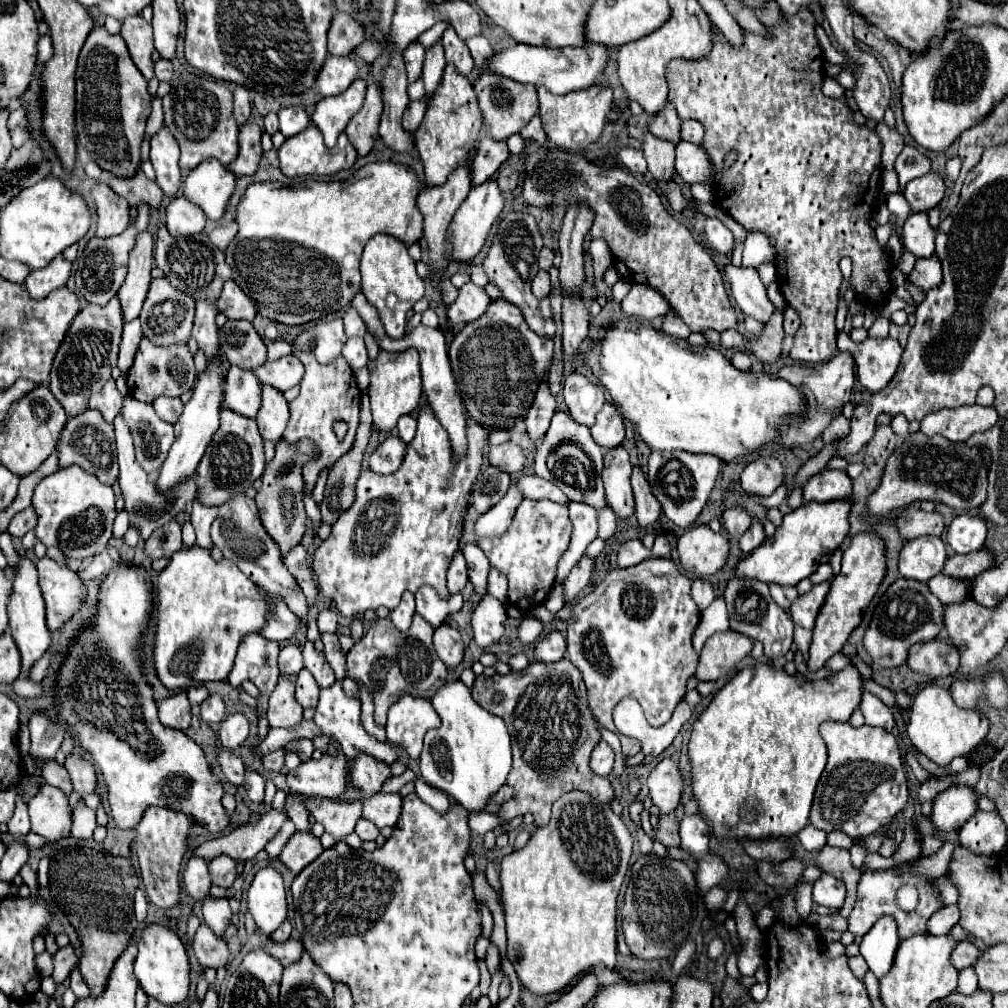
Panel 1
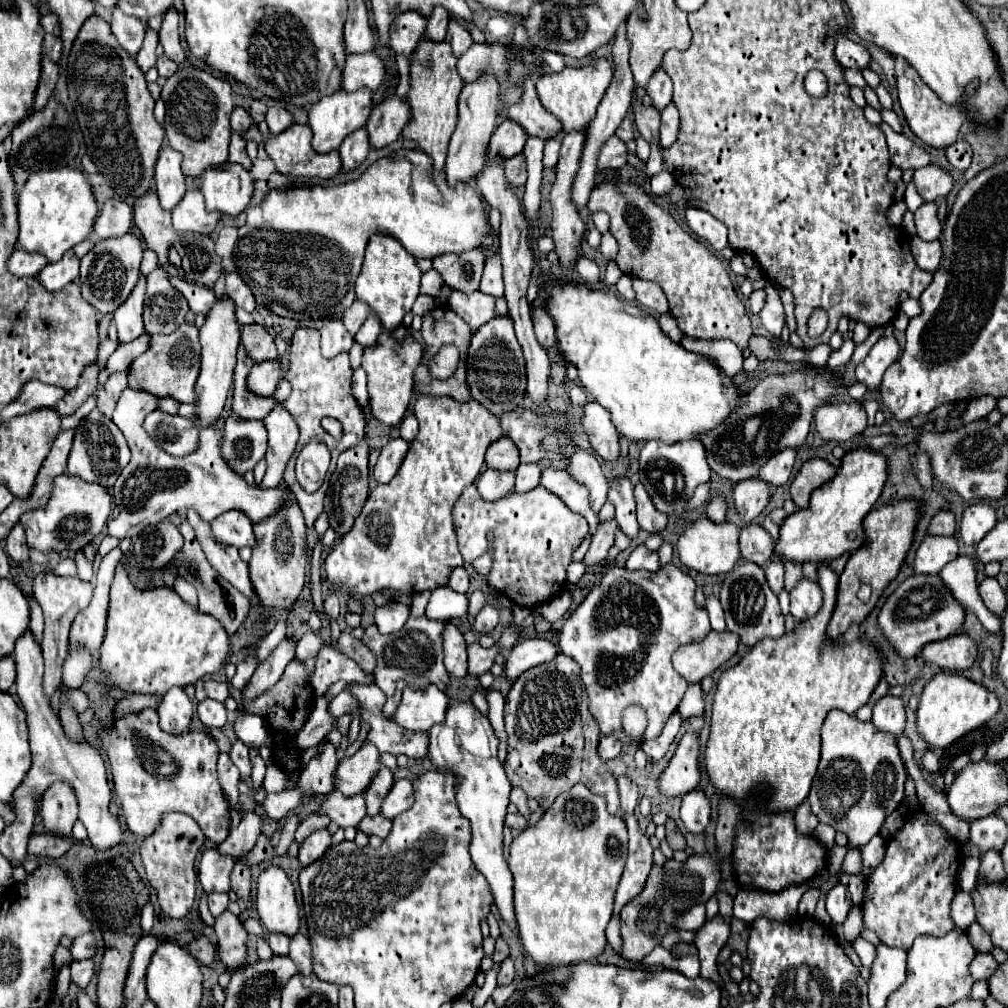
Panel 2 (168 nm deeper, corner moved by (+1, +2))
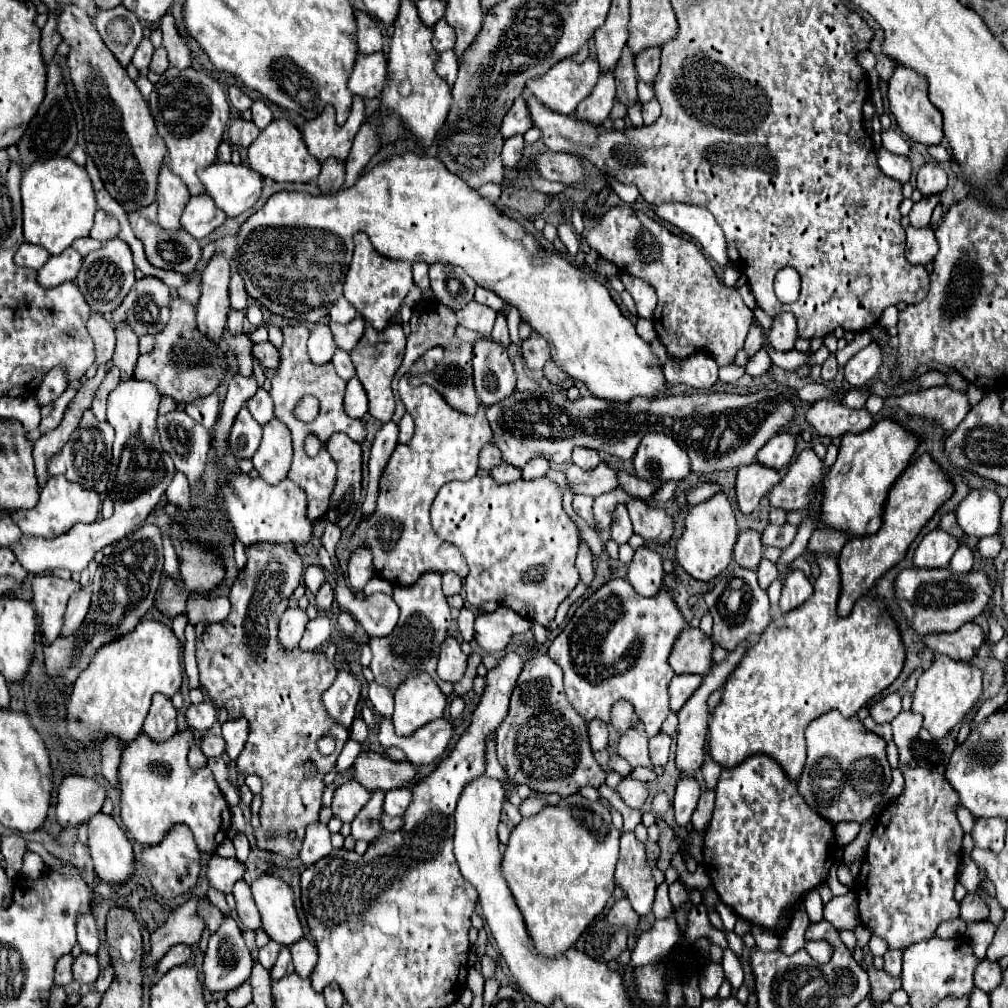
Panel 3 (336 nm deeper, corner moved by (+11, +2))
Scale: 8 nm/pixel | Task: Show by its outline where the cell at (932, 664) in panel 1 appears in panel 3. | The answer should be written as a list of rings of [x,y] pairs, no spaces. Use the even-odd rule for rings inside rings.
[[[965,623],[955,633],[933,633],[925,637],[925,645],[933,653],[949,655],[957,661],[969,661],[983,641],[985,633],[977,623]]]

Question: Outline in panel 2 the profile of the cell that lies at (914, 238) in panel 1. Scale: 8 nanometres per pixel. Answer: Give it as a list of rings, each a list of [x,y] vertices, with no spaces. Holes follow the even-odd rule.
[[[923,203],[915,211],[915,229],[923,241],[935,241],[939,237],[941,223],[937,219],[937,205],[935,203]]]

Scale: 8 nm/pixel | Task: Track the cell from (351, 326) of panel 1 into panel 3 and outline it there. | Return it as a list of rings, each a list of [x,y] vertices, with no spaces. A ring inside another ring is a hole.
[[[339,297],[339,299],[331,305],[331,309],[329,309],[329,317],[331,317],[331,321],[335,321],[335,323],[349,323],[355,315],[357,315],[357,313],[355,313],[355,307],[353,307],[345,297]]]

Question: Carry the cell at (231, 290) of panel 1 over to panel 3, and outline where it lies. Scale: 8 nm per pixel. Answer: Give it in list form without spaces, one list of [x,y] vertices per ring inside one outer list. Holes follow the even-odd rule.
[[[239,273],[231,275],[229,297],[231,297],[231,309],[245,309],[247,307],[247,289],[245,289],[243,277],[239,277]]]

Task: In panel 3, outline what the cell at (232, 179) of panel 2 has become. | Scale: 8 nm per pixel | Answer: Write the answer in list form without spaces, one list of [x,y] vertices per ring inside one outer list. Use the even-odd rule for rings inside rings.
[[[213,163],[199,171],[199,179],[215,205],[229,217],[237,217],[253,207],[263,189],[263,177],[247,165]]]

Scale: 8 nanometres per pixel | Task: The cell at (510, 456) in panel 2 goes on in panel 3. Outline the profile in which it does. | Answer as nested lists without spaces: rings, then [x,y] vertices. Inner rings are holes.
[[[489,443],[479,453],[479,469],[491,471],[497,465],[501,465],[501,453],[499,453],[499,449],[493,443]]]

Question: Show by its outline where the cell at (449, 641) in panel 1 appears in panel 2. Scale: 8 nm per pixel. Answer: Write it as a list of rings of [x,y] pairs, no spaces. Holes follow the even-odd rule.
[[[447,623],[443,629],[443,653],[445,653],[445,667],[453,677],[465,677],[467,673],[467,651],[465,639],[461,631]]]

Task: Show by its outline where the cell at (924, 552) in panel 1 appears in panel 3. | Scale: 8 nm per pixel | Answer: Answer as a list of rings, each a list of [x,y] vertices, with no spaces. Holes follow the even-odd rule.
[[[933,529],[921,539],[921,543],[915,549],[915,567],[947,567],[957,547],[959,541],[951,537],[947,531]]]

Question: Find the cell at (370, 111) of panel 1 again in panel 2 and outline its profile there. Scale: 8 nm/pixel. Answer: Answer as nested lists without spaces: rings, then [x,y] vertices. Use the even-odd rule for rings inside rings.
[[[367,127],[357,129],[357,133],[351,133],[349,137],[345,137],[345,141],[341,143],[341,149],[339,149],[343,169],[355,169],[357,165],[361,165],[369,153],[369,149],[371,149],[371,145],[369,145],[369,137],[367,137]]]

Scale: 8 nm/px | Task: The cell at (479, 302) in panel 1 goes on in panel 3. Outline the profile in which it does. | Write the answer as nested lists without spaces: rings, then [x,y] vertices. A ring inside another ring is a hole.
[[[471,301],[467,307],[457,311],[455,315],[459,319],[459,325],[473,329],[473,331],[479,331],[487,337],[491,335],[491,329],[493,329],[493,323],[495,323],[495,317],[497,317],[497,313],[493,309],[487,309],[485,305],[479,305],[475,301]]]

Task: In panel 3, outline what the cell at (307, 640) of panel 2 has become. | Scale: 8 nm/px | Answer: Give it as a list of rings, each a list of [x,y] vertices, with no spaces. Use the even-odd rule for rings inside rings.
[[[319,615],[317,619],[307,623],[307,629],[305,629],[305,635],[303,635],[299,647],[303,651],[319,649],[325,641],[329,641],[329,637],[331,637],[331,621],[327,615]]]

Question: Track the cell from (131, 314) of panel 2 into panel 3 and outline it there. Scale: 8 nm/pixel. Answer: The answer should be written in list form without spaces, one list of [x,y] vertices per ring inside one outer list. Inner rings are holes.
[[[119,325],[117,329],[117,345],[113,355],[113,365],[121,369],[121,379],[127,381],[133,377],[135,361],[139,359],[139,339],[127,325]]]

